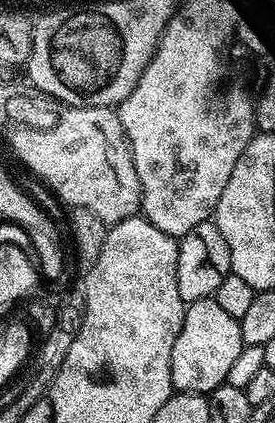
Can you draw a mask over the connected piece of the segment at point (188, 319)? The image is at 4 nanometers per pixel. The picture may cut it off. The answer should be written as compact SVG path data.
M214 296L186 303L181 332L173 344L171 384L184 394L209 395L224 385L237 356L243 351L243 337L239 319L222 311Z

